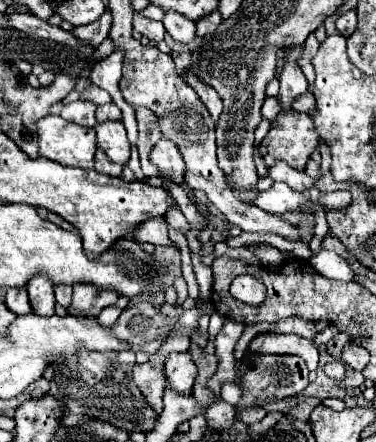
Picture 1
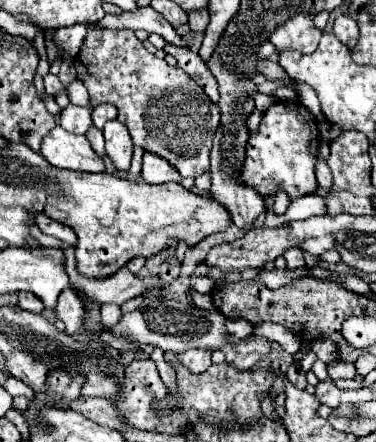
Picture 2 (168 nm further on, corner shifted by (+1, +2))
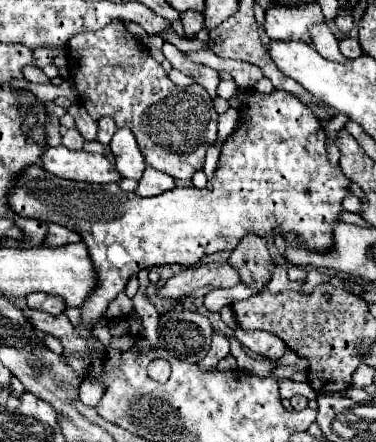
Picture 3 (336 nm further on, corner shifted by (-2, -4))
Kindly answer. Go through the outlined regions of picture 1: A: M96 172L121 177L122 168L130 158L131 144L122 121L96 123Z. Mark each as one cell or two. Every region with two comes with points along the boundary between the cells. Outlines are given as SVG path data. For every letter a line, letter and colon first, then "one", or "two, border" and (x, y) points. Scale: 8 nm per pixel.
A: two, border (97, 147), (99, 146), (110, 160), (122, 166)

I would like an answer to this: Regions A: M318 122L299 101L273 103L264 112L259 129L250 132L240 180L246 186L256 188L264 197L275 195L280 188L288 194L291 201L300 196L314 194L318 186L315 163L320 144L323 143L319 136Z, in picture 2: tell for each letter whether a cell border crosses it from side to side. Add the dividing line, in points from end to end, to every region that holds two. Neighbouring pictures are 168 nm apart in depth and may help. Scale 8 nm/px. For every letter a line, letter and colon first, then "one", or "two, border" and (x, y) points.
A: one

